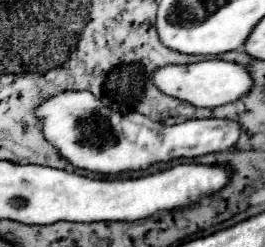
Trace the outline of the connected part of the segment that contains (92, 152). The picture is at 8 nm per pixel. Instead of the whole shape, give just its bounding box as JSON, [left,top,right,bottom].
[39,92,241,174]

